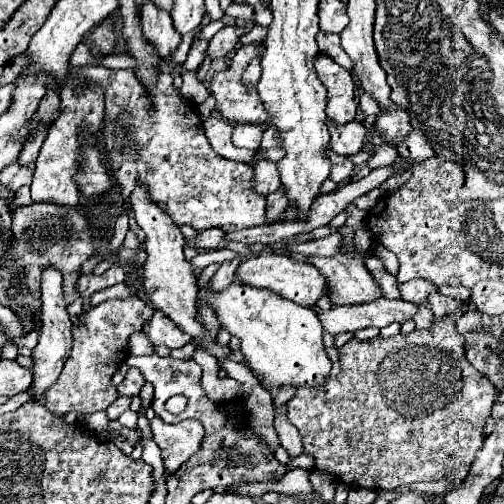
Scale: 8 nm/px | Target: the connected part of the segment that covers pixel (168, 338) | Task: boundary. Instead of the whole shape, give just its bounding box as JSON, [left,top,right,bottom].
[142,311,188,349]

